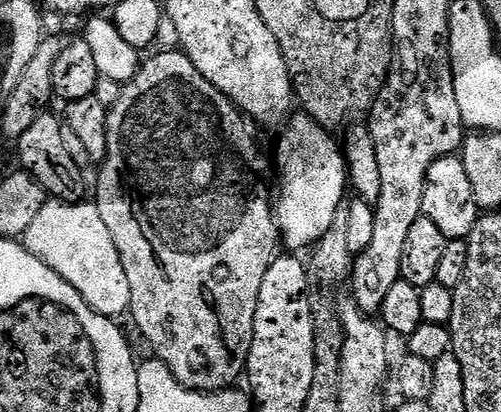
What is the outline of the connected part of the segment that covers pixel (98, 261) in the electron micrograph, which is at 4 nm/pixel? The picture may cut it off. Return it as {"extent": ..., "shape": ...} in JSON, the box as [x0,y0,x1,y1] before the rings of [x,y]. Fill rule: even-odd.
{"extent":[24,199,129,318],"shape":[[[47,199],[32,226],[28,226],[24,243],[44,266],[56,270],[68,286],[75,288],[92,310],[111,318],[118,318],[121,312],[129,313],[128,274],[124,274],[124,262],[120,262],[116,242],[112,242],[112,234],[108,234],[108,226],[100,218],[97,203],[66,204],[63,200]]]}

